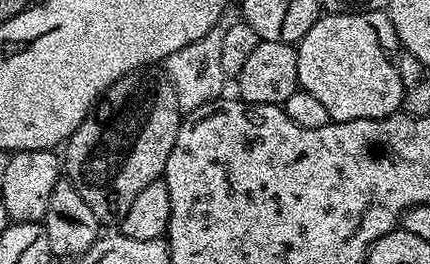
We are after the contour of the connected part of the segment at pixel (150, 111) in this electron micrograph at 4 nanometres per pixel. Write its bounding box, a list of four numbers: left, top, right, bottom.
[61,73,181,224]

